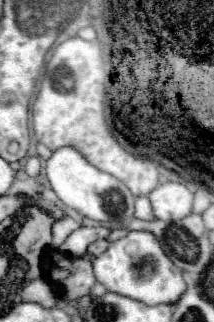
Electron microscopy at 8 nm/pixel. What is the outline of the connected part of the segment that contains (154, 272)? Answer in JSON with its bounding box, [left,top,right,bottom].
[93,230,187,306]

